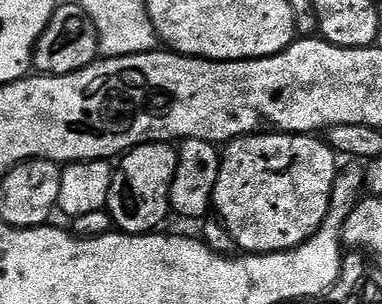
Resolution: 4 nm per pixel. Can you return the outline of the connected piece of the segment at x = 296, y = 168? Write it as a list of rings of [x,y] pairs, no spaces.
[[[257,131],[227,142],[220,158],[218,183],[214,187],[212,203],[215,212],[220,212],[229,235],[236,240],[236,245],[240,248],[237,250],[245,254],[281,253],[309,241],[320,230],[322,223],[329,220],[332,189],[334,193],[338,185],[336,160],[336,150],[328,146],[327,140],[316,135]]]

